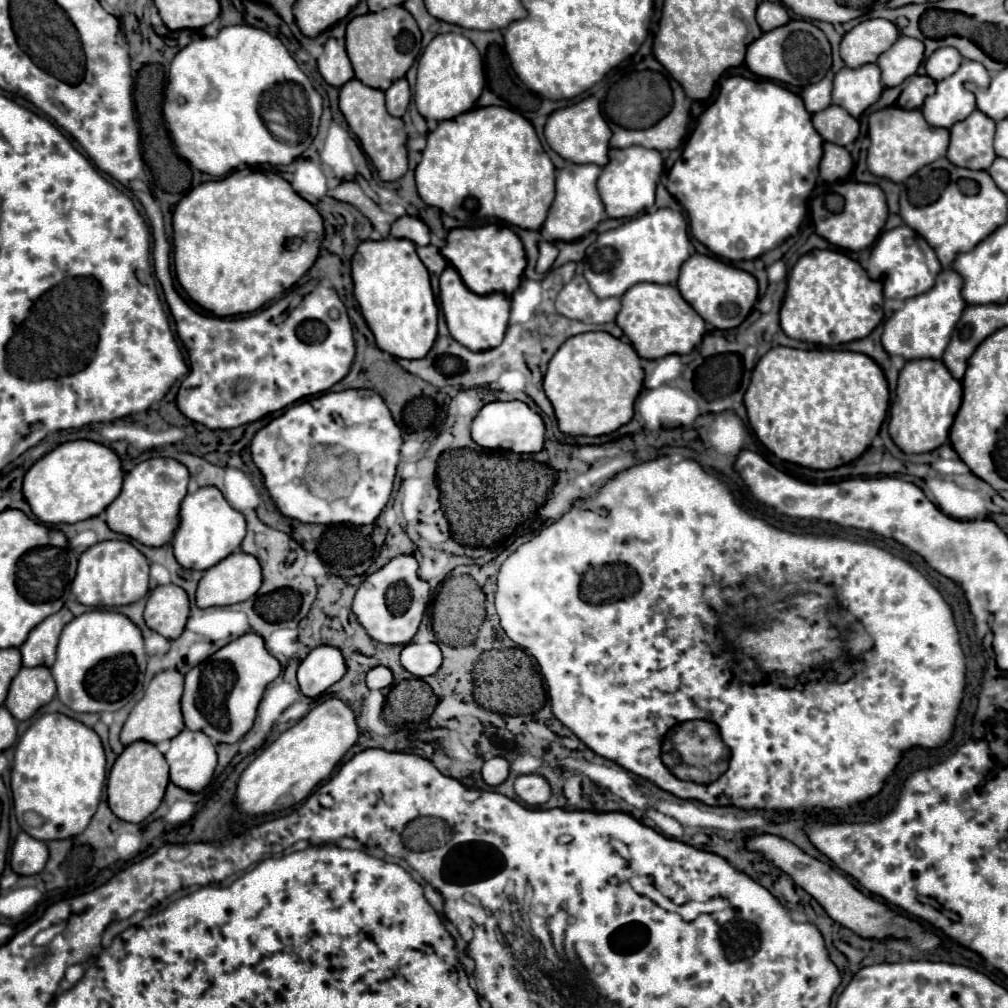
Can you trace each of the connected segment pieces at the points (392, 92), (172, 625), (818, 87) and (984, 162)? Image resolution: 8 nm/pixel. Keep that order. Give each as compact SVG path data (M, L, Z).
M405 78L397 80L391 84L389 90L385 90L385 96L387 96L387 110L391 116L403 116L407 106L409 106L409 100L411 100L411 90L409 90L409 84Z
M177 584L157 586L147 600L145 622L165 638L181 636L189 618L189 596Z
M829 78L819 80L817 84L811 84L803 90L801 98L805 100L805 108L809 108L809 112L821 112L821 108L827 108L831 104L831 90L833 90L833 82Z
M973 110L965 120L951 126L951 144L947 150L949 162L971 170L989 170L997 158L993 136L995 120L981 110Z

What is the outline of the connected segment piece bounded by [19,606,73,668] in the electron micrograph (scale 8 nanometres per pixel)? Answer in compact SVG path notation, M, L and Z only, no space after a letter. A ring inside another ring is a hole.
M63 606L59 612L47 616L41 624L37 624L19 648L23 656L23 666L47 666L49 668L55 662L59 634L71 618L73 618L71 610Z

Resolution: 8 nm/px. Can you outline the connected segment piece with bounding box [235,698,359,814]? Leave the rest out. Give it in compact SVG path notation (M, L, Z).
M329 698L317 704L301 722L283 732L243 770L235 796L239 808L247 814L269 814L299 804L331 776L357 738L355 714L343 700Z

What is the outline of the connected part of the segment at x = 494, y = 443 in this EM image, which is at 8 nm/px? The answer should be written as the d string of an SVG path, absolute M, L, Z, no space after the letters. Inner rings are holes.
M519 400L489 402L475 416L471 426L471 436L483 448L503 448L503 450L513 450L517 454L529 454L529 452L543 450L545 424L543 424L543 418L537 412L533 412L525 402L519 402Z

